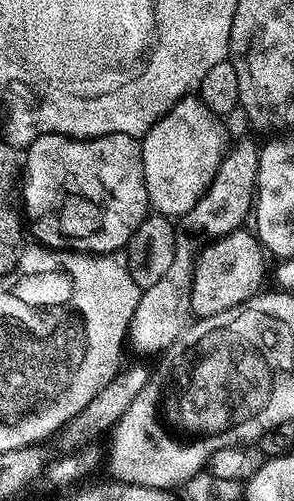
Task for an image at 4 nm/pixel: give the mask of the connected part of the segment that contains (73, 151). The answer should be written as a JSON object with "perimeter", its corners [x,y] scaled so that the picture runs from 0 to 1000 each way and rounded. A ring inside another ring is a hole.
{"perimeter":[[[395,265],[323,277],[238,277],[228,269],[139,269],[109,281],[82,301],[82,363],[68,373],[68,397],[82,407],[82,429],[95,439],[95,461],[119,469],[156,497],[235,497],[282,505],[354,507],[354,501],[412,503],[463,465],[473,449],[514,427],[517,415],[503,377],[490,361],[490,321],[483,319],[483,287],[452,269]]]}

